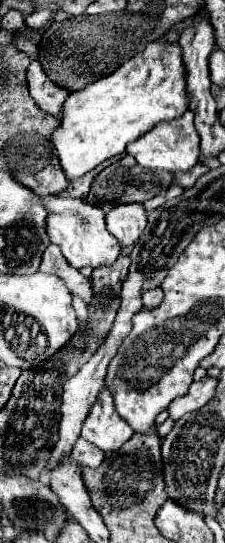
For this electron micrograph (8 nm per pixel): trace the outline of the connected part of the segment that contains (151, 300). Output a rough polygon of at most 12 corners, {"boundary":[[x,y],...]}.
{"boundary":[[152,288],[142,294],[146,308],[162,302],[162,288]]}

